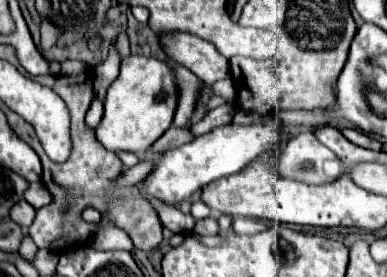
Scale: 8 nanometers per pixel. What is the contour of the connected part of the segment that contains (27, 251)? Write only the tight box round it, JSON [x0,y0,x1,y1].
[19,229,37,259]

